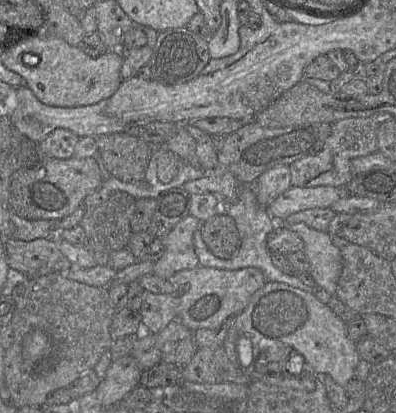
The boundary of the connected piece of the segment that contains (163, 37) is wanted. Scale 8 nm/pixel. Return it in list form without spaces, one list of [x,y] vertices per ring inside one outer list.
[[[186,27],[169,29],[159,32],[149,63],[139,69],[136,77],[167,85],[181,84],[199,76],[210,59],[208,39],[192,33]]]

